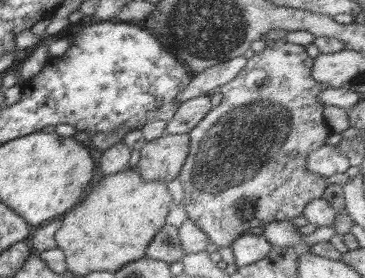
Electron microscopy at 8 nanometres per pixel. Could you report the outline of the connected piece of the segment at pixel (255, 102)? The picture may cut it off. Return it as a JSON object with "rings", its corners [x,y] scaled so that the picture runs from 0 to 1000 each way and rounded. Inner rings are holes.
{"rings":[[[756,140],[756,147],[729,144],[726,155],[729,169],[723,169],[712,191],[699,191],[674,219],[663,259],[644,284],[636,284],[627,299],[619,299],[595,324],[597,335],[608,338],[603,371],[592,385],[578,385],[575,399],[570,399],[570,406],[512,478],[518,493],[515,561],[507,568],[499,608],[485,629],[499,655],[504,683],[504,709],[496,734],[504,737],[512,788],[534,799],[570,849],[573,867],[586,874],[595,892],[630,885],[655,845],[679,838],[679,824],[690,824],[690,817],[721,817],[751,791],[800,799],[805,781],[830,773],[833,741],[844,723],[879,709],[890,673],[901,662],[893,637],[849,622],[838,615],[833,601],[844,558],[871,536],[871,529],[893,522],[893,496],[907,475],[888,424],[882,424],[882,388],[888,378],[868,360],[871,335],[893,313],[860,291],[852,277],[852,241],[860,212],[844,205],[827,162],[803,162],[770,140]],[[707,248],[723,255],[723,270],[707,263],[707,270],[696,270],[696,277],[679,277],[679,263],[707,255]]]}

